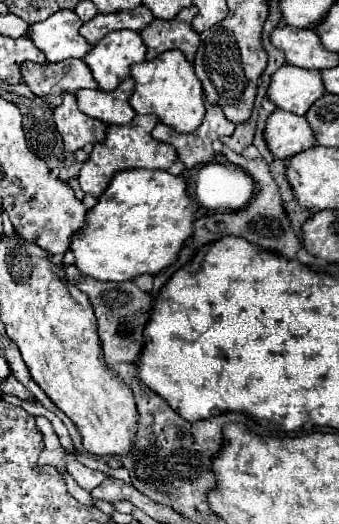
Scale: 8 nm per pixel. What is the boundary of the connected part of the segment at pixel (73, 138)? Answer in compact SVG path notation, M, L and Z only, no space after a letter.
M70 92L62 94L62 104L54 108L54 122L68 152L76 152L86 144L96 144L104 140L106 134L106 124L82 114L76 106L76 96Z

